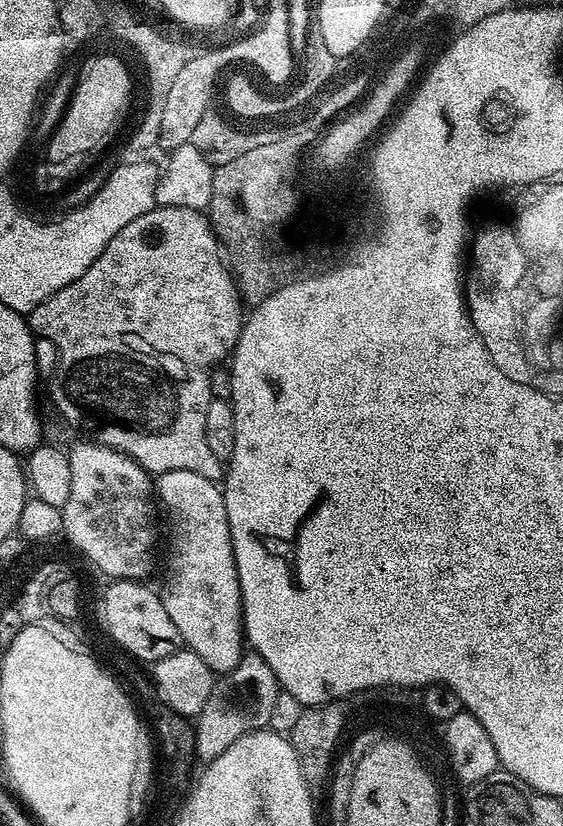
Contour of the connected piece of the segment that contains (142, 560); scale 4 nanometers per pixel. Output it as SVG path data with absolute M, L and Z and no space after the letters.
M95 442L83 443L67 449L70 498L63 535L68 535L69 542L108 578L143 581L152 572L152 555L156 552L153 477L118 450Z

